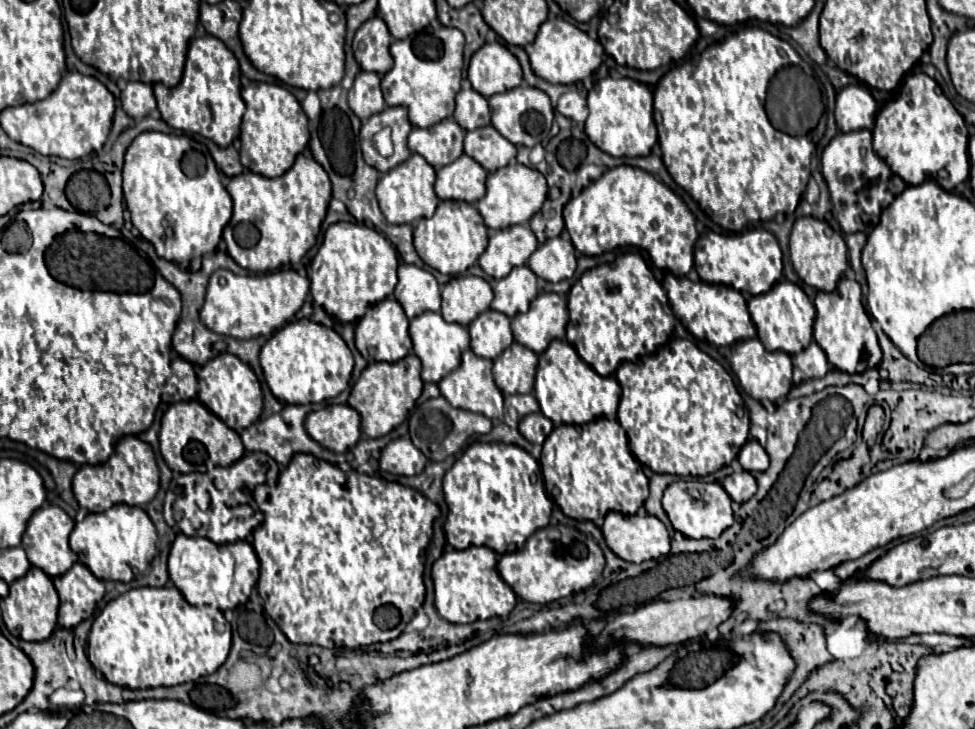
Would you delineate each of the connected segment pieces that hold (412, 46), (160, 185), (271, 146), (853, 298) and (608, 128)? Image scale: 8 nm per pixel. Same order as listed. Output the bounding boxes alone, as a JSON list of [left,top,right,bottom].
[[381,22,463,128],[123,132,233,264],[241,82,309,178],[813,278,881,374],[585,78,657,156]]

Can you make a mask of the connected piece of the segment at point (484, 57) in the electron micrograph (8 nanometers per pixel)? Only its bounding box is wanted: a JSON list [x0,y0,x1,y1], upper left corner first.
[467,42,523,98]

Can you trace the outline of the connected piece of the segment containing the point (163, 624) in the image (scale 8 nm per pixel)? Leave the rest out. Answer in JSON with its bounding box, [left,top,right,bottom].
[87,586,231,688]

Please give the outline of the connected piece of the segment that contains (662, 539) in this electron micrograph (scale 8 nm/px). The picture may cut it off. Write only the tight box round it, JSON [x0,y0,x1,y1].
[603,512,669,564]

